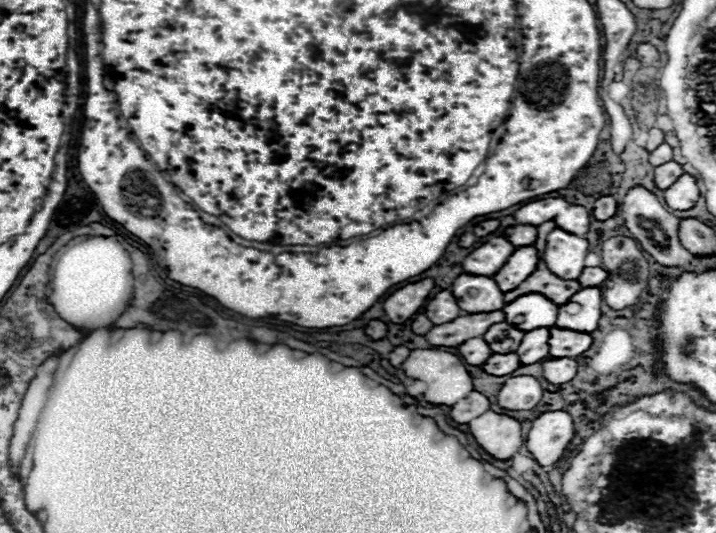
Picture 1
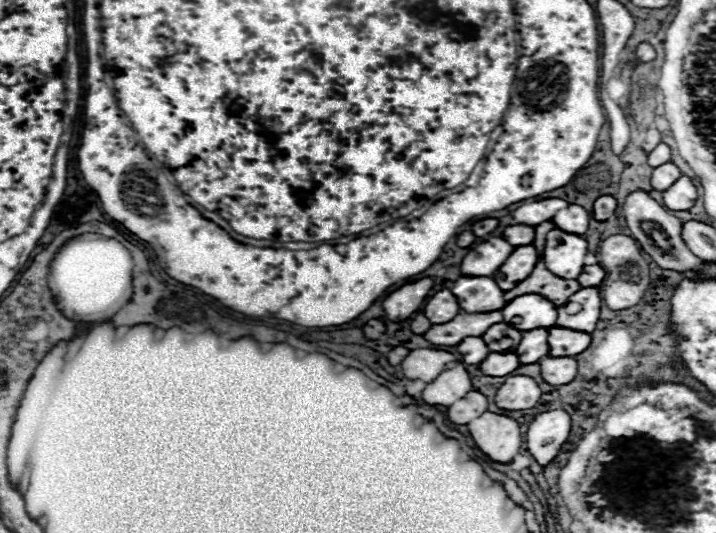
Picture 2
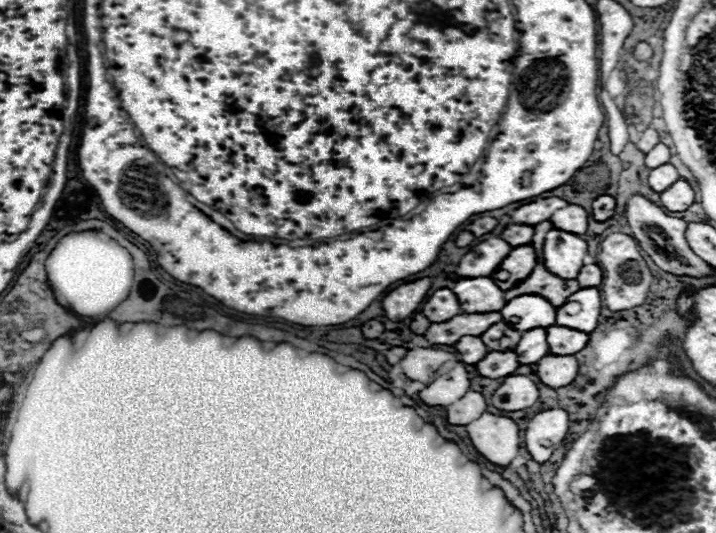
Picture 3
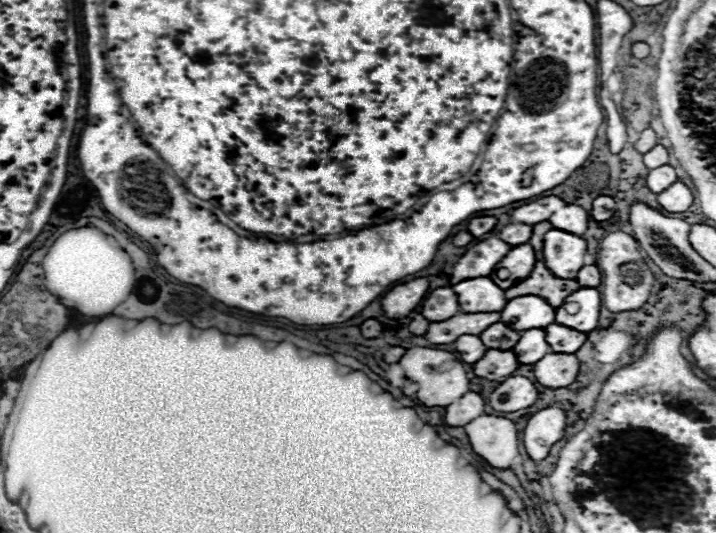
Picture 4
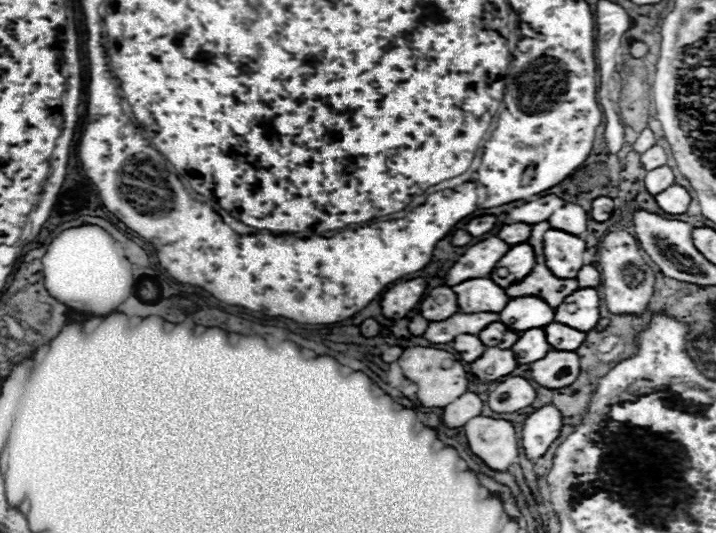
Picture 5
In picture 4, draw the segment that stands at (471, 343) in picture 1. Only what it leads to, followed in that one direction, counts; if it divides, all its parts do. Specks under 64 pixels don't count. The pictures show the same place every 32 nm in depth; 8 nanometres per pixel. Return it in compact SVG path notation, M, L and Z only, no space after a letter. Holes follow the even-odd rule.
M464 334L460 336L456 342L454 342L458 354L460 354L460 360L466 362L466 364L474 364L476 360L480 360L480 356L484 356L486 352L486 346L482 344L482 340L478 336L472 336L472 334Z

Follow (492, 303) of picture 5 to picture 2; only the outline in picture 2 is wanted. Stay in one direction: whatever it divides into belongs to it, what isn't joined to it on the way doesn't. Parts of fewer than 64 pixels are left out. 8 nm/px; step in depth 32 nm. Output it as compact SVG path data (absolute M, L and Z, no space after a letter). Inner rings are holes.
M460 276L454 282L452 294L464 312L492 312L492 308L504 308L504 292L492 278Z

